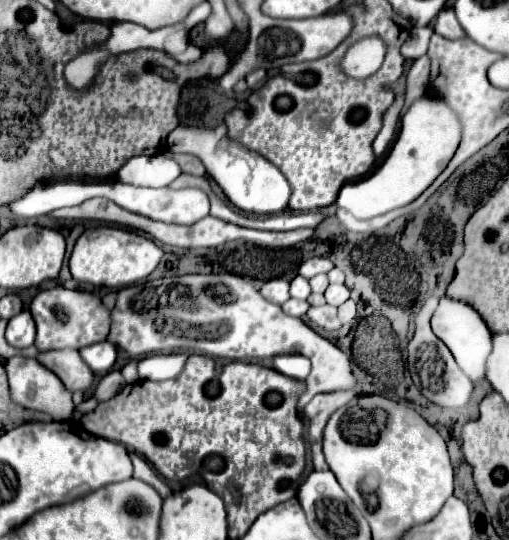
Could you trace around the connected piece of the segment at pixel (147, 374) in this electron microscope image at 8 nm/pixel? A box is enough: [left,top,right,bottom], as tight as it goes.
[137,354,189,382]

